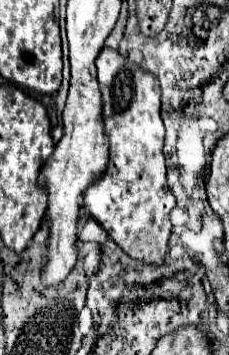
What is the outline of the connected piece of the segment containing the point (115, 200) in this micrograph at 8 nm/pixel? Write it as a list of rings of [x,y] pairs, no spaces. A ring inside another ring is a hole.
[[[103,48],[97,56],[97,76],[103,94],[103,118],[105,132],[111,142],[109,164],[107,170],[85,190],[85,208],[89,214],[107,230],[107,234],[135,260],[147,264],[163,262],[167,254],[167,242],[171,234],[171,210],[175,208],[175,196],[167,186],[167,170],[165,170],[165,126],[161,122],[161,88],[157,78],[131,62],[127,56],[121,56],[115,48]]]

